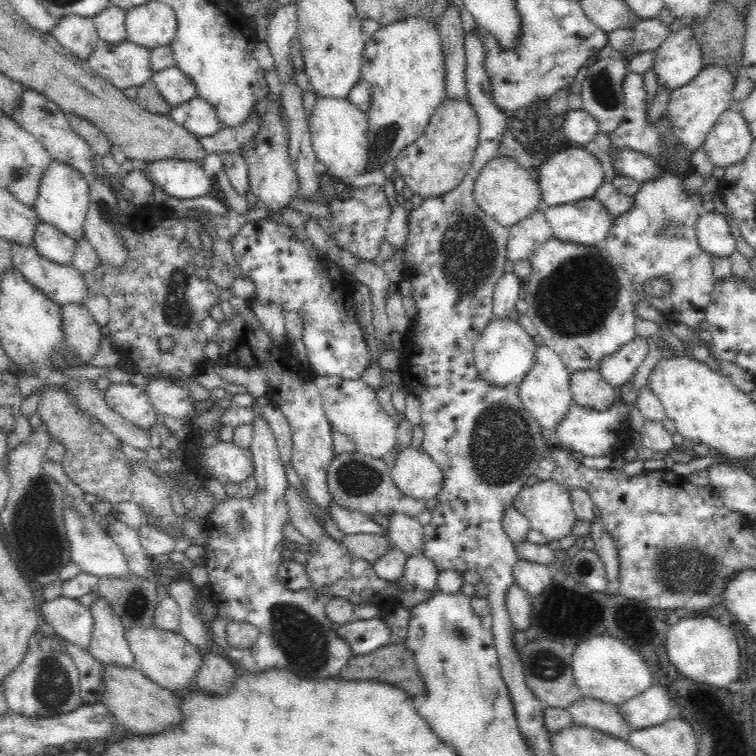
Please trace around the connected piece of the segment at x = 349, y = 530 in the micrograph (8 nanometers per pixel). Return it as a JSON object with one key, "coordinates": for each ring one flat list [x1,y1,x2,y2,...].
{"coordinates":[[330,503,326,507,326,512,342,534,378,533,387,538,388,533,382,532,376,522,370,520,361,512,348,510,336,503]]}

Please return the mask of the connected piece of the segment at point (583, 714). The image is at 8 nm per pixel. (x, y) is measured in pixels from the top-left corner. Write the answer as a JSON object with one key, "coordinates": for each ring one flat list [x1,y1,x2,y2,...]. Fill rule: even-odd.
{"coordinates":[[584,698,568,708,574,725,590,728,610,737,627,740,635,729,629,727,619,707,592,698]]}

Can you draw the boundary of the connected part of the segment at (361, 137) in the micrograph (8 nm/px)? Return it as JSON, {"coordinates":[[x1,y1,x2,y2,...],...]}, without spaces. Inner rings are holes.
{"coordinates":[[317,98,315,101,309,120,309,132,320,168,330,179,342,182,350,190,356,189,357,179,376,169,371,164,371,150,368,148,369,118,346,98]]}

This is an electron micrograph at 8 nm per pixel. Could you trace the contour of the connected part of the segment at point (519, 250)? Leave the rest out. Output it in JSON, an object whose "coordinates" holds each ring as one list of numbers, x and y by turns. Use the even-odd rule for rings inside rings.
{"coordinates":[[542,207,509,230,508,262,516,264,521,261,530,261,535,251,550,238,553,238,552,228,546,221,544,207]]}

